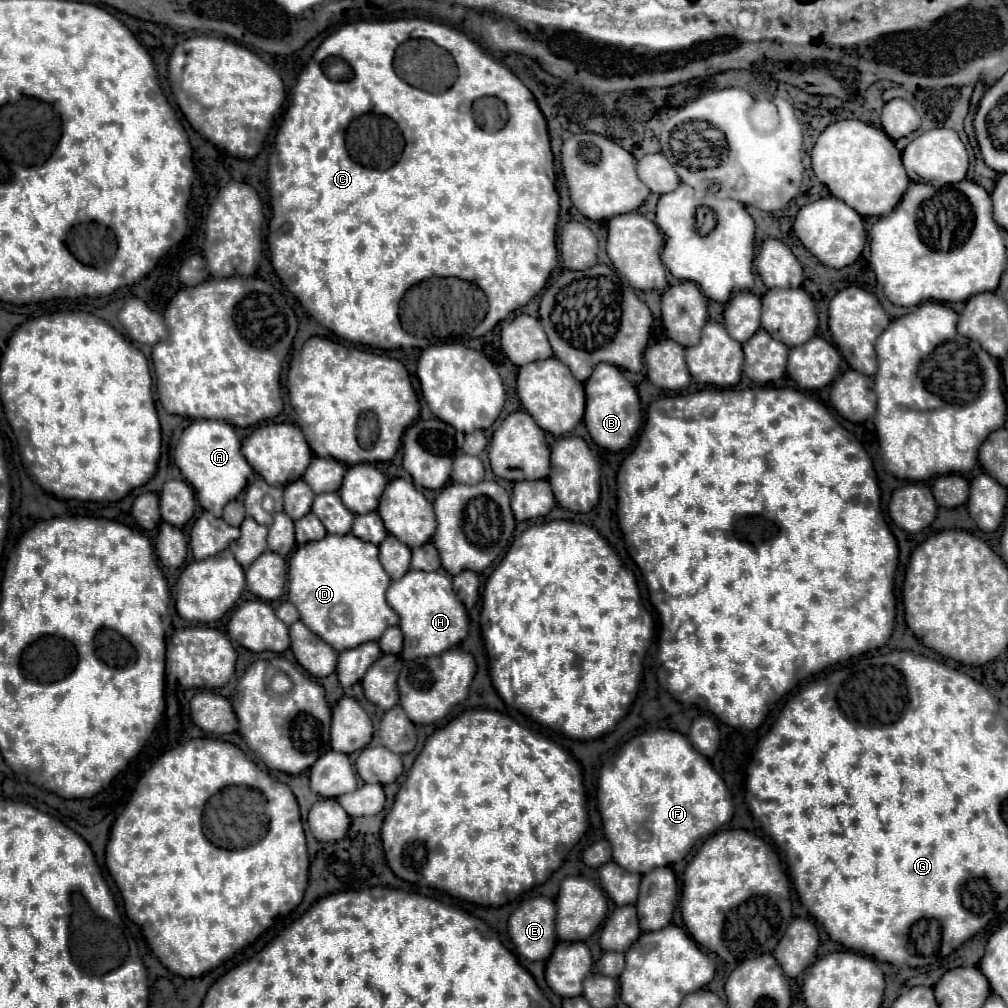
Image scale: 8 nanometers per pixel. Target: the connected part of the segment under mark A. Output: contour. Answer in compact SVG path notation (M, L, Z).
M195 420L191 426L187 426L175 448L175 464L185 480L193 486L199 504L217 516L221 516L223 506L229 500L235 500L247 486L247 478L253 472L241 454L241 440L235 434L235 428L223 420Z

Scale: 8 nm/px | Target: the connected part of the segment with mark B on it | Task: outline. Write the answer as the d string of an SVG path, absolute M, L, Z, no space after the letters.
M597 364L591 378L585 382L585 394L587 394L587 406L585 406L585 426L591 434L591 438L613 452L619 452L629 446L631 438L641 426L641 408L639 408L639 396L637 390L629 384L629 380L621 374L617 366L609 364Z

